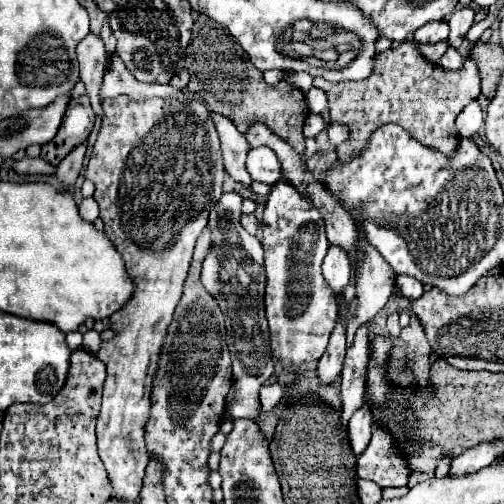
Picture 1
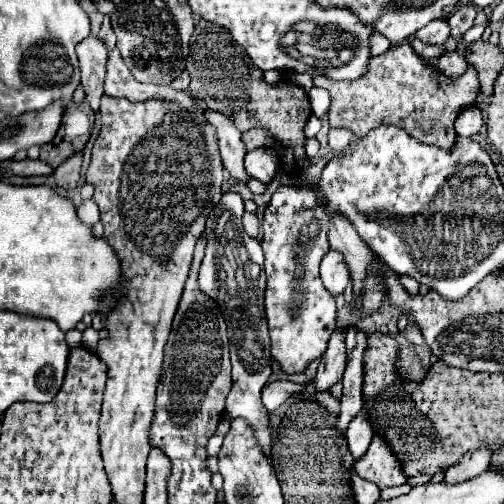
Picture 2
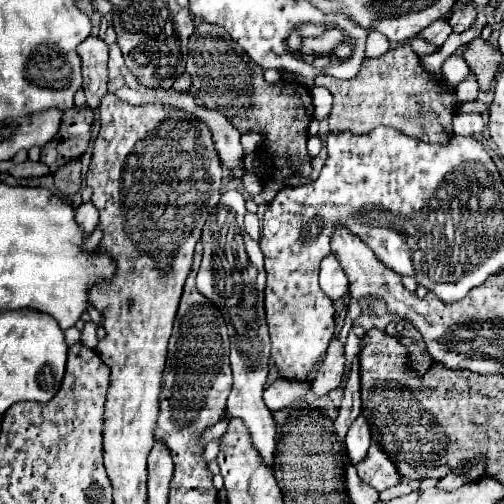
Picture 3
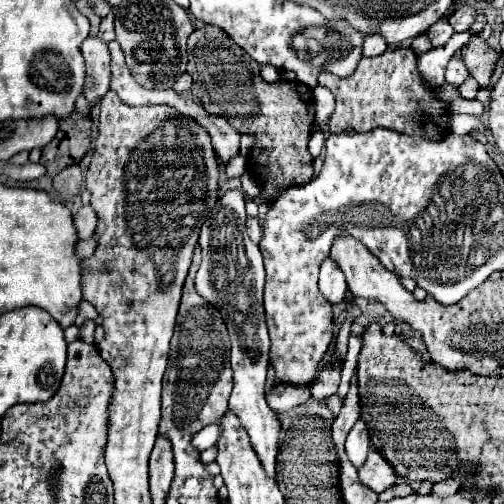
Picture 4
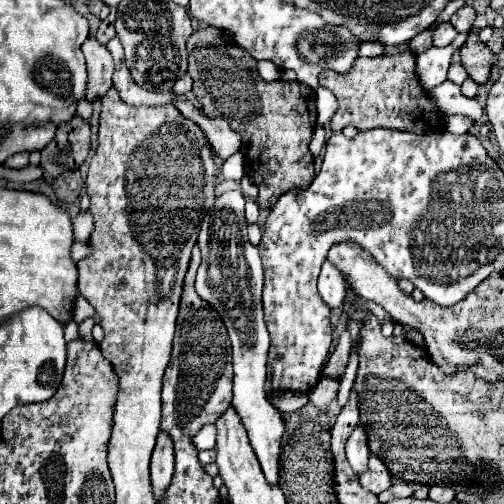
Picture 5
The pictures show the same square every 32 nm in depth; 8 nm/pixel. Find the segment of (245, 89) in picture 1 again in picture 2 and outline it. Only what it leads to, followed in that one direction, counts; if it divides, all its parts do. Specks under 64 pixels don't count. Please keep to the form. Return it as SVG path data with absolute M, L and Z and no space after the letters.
M200 18L196 22L196 26L194 26L194 34L190 38L190 52L188 52L188 60L186 60L186 70L190 72L190 78L192 78L190 88L188 88L192 98L202 100L208 110L216 110L216 112L232 118L232 122L236 124L236 128L240 132L246 132L246 130L250 130L254 126L262 126L262 128L270 130L270 134L276 140L280 140L284 146L290 146L294 150L294 154L298 158L298 166L302 170L308 170L310 164L306 162L306 156L304 156L304 142L306 142L304 126L306 126L306 120L310 118L312 110L310 110L310 102L308 102L308 96L306 96L304 88L294 86L288 80L282 80L282 82L286 82L286 86L282 86L282 84L274 84L274 86L266 84L264 76L262 76L262 70L256 68L250 62L250 58L244 52L244 48L240 48L240 44L236 44L232 40L232 36L228 36L228 30L218 26L218 24L212 24L212 22L204 20L204 18Z

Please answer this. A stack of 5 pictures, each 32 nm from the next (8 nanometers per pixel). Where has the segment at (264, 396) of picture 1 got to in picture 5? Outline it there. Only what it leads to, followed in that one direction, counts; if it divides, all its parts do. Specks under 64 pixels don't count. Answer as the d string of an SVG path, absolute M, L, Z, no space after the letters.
M280 390L276 394L268 396L268 402L276 406L280 412L294 412L302 406L306 406L310 396L306 392L292 392L292 390Z

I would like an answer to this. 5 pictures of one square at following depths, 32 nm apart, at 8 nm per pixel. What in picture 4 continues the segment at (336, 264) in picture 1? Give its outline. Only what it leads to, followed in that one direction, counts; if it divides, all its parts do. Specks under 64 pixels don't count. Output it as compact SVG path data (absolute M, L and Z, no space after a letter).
M326 258L320 266L320 292L330 304L342 302L348 292L344 274L340 272L340 268L336 268L336 262L332 262L330 258Z

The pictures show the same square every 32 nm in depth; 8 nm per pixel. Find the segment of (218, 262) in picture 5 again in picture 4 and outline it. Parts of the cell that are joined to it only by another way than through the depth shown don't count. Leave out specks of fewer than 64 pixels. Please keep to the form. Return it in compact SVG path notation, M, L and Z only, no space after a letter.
M228 190L216 202L212 216L206 218L200 232L202 246L202 264L196 274L196 290L204 296L214 308L220 310L232 342L232 370L234 370L234 390L228 400L228 410L236 414L250 440L252 446L268 472L268 476L276 476L276 454L280 442L280 420L276 412L264 400L264 384L268 370L268 352L270 338L264 322L264 306L262 306L262 290L264 290L264 264L258 244L248 238L246 226L246 210L244 196L238 190Z

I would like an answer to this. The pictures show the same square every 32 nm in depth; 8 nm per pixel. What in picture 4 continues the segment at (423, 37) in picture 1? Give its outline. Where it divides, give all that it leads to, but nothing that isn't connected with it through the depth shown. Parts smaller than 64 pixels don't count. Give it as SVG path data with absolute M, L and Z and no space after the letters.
M438 20L438 22L432 24L432 28L428 28L428 32L424 32L424 34L430 38L432 46L444 46L444 44L450 40L450 36L454 34L454 30L452 30L452 26L448 24L448 20Z

